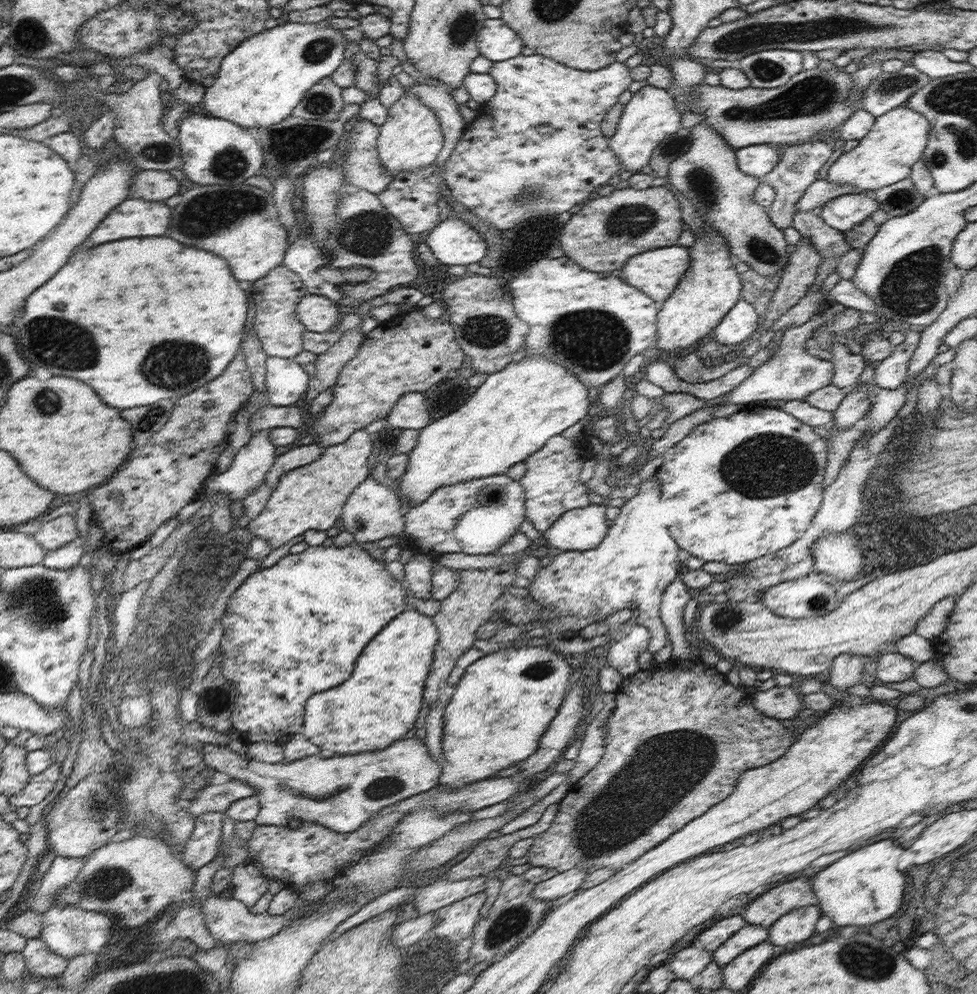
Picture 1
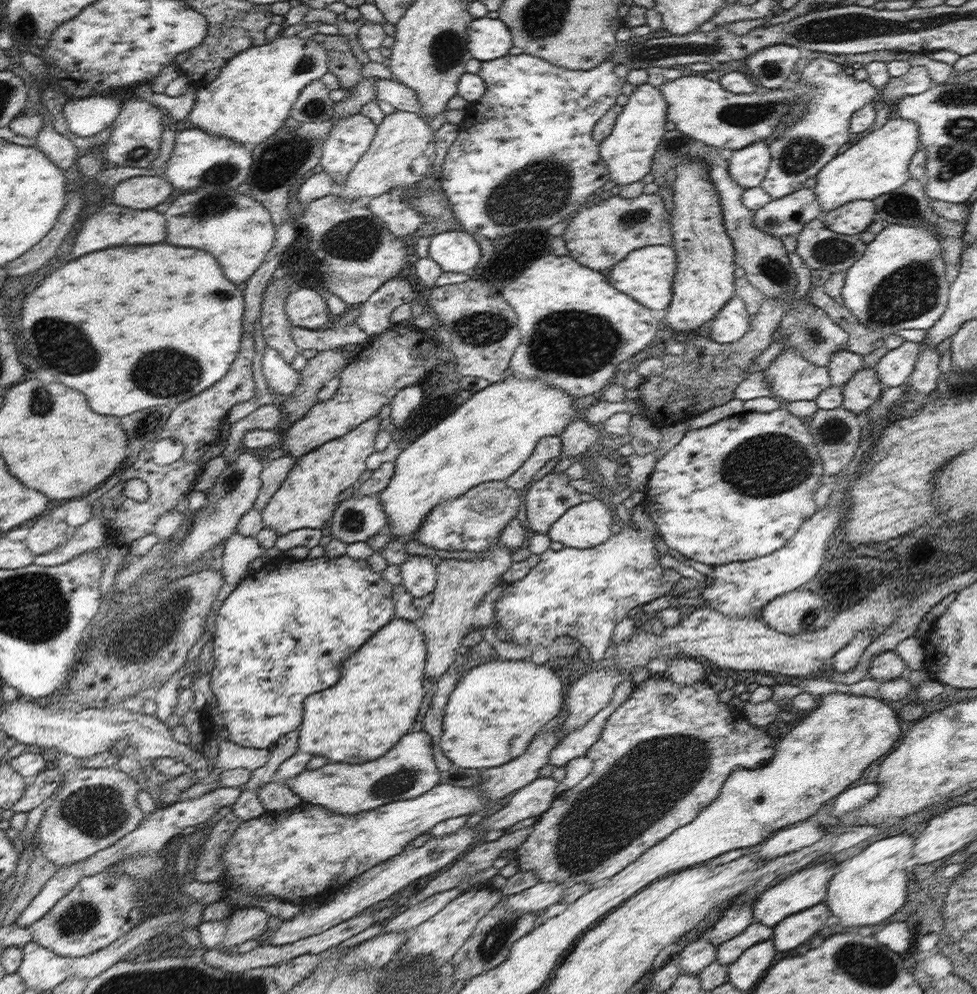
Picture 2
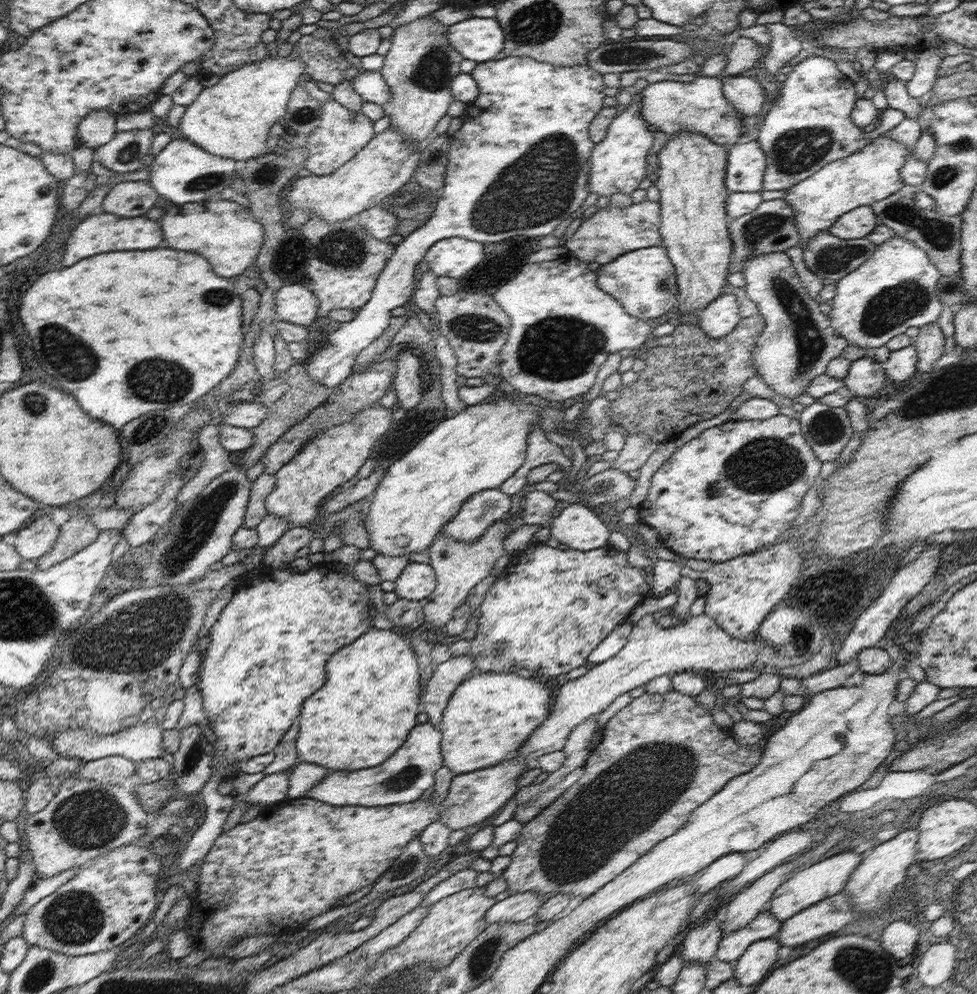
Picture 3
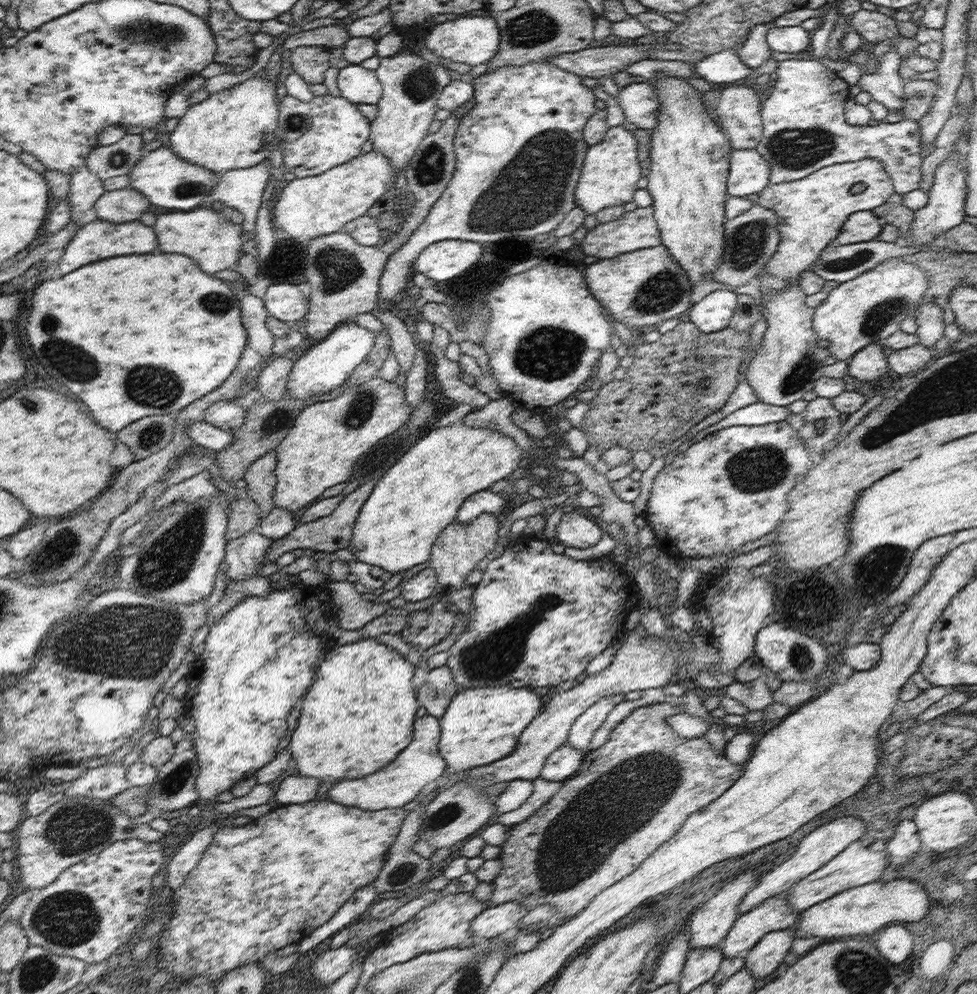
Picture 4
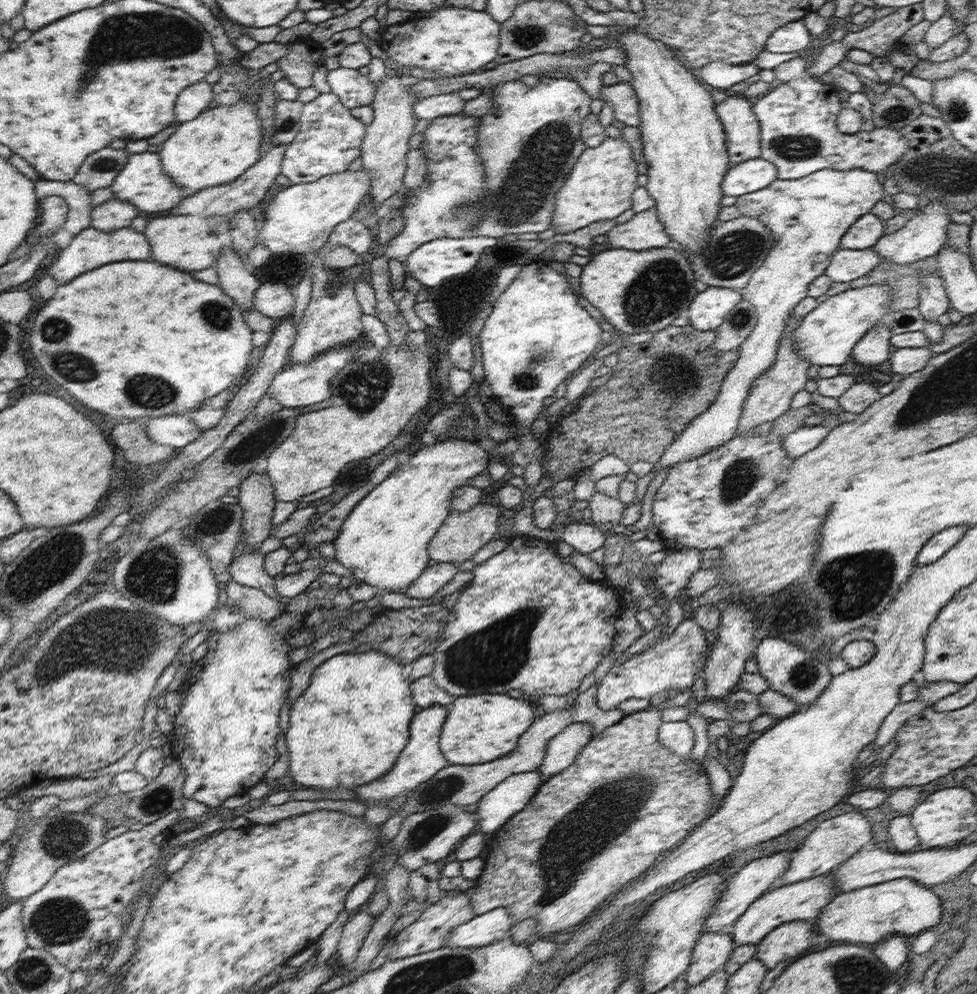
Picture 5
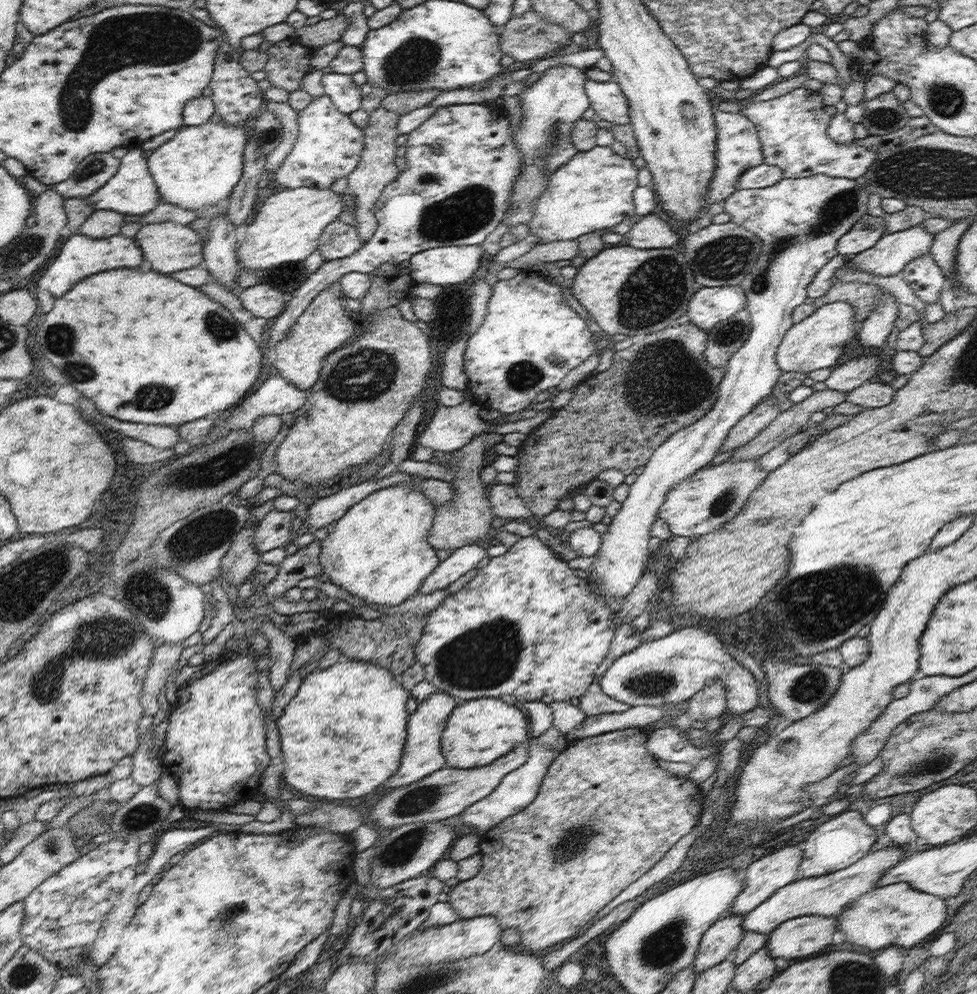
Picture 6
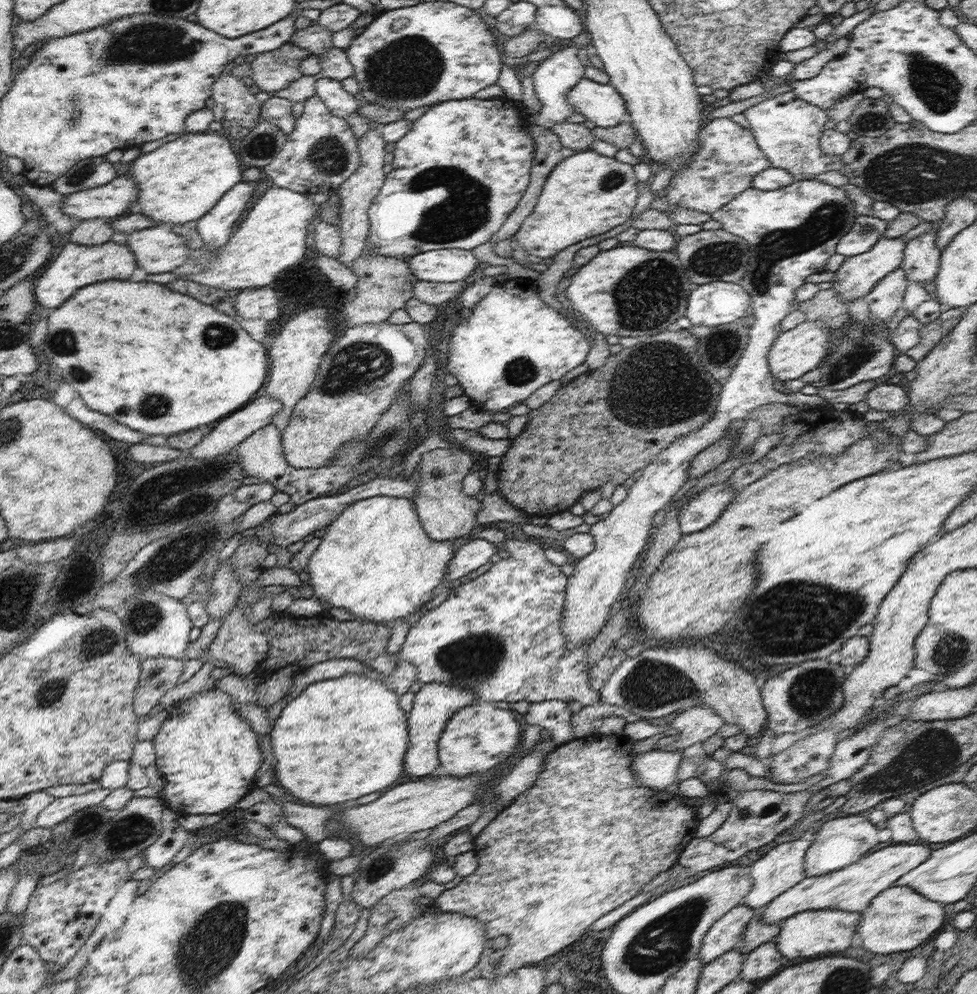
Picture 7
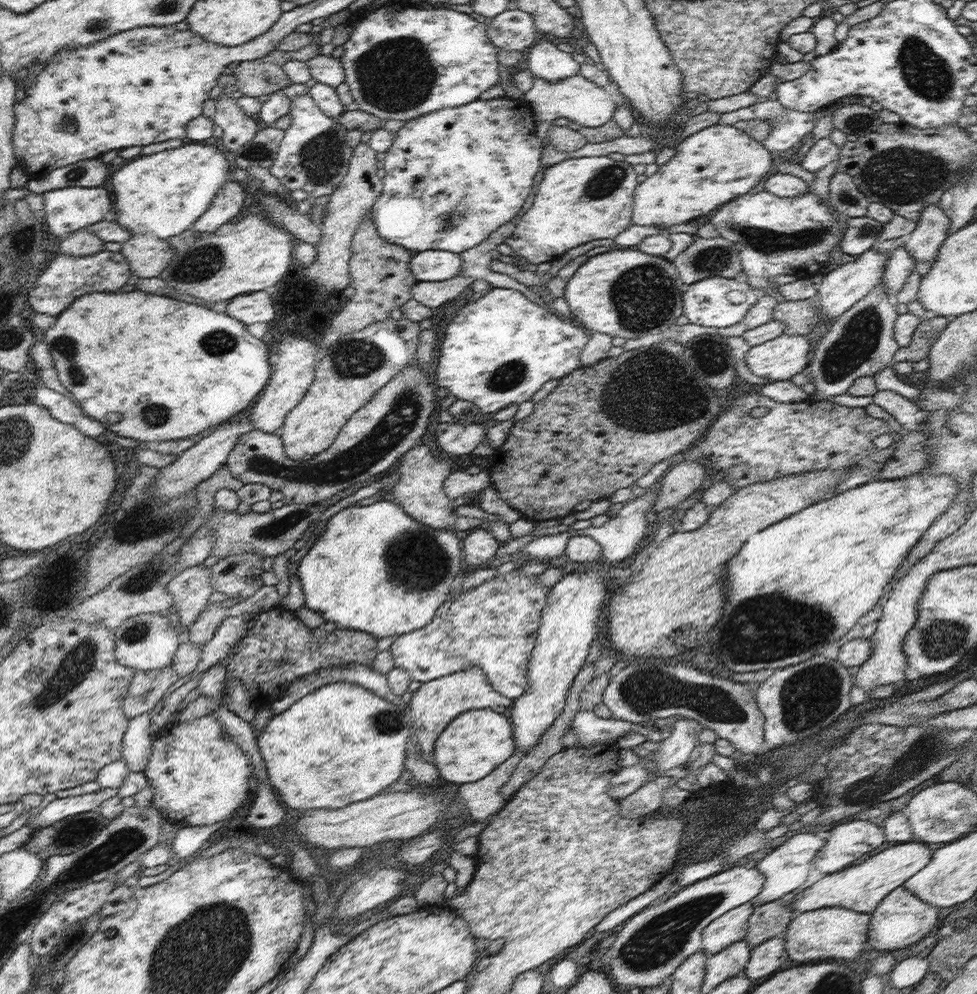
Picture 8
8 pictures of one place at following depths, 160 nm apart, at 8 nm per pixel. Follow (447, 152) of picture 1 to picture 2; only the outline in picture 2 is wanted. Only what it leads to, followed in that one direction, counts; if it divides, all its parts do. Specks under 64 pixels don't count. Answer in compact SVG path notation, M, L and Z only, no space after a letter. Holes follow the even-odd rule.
M378 79L376 81L376 99L384 100L392 104L398 110L421 114L421 104L419 103L416 91L396 79Z

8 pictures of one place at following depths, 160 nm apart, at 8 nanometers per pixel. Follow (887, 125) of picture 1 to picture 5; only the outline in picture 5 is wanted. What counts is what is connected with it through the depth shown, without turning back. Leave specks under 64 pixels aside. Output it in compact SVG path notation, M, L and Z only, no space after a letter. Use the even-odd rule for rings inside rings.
M860 168L846 171L823 169L796 180L777 178L762 190L738 197L736 207L742 215L754 217L766 225L774 240L762 266L752 273L748 286L740 290L741 299L754 306L757 323L739 346L738 358L728 371L715 401L708 410L692 419L684 432L665 448L652 471L658 473L664 466L672 467L685 460L700 458L726 445L734 437L750 389L776 362L791 312L808 297L812 281L825 273L848 228L886 197L881 175Z

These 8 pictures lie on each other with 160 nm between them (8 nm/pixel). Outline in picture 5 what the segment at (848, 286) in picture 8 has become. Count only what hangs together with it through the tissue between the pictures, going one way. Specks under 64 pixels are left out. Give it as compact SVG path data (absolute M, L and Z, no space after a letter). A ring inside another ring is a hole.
M932 200L924 209L919 211L918 215L910 215L908 223L904 227L881 236L880 240L873 246L873 249L882 259L889 260L894 264L912 264L923 258L937 256L943 249L947 240L948 226L952 224L949 218L952 210L947 208L947 204L943 200Z

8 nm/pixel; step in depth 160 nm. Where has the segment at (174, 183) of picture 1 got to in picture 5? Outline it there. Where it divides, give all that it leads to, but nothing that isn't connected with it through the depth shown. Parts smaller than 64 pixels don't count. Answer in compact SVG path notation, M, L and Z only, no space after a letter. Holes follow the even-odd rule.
M112 198L100 206L93 207L91 226L98 231L112 233L120 228L130 227L132 220L138 217L138 212L131 202Z

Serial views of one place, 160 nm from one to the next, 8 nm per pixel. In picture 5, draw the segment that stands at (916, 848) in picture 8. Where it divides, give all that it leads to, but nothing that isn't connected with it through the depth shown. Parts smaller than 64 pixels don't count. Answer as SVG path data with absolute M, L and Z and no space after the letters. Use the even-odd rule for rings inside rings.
M829 873L801 880L794 884L787 884L774 888L770 892L758 897L749 907L748 910L735 922L730 932L735 946L743 944L757 945L769 932L772 932L782 923L790 921L808 921L810 918L820 916L820 910L832 902L839 892L835 889L835 874Z

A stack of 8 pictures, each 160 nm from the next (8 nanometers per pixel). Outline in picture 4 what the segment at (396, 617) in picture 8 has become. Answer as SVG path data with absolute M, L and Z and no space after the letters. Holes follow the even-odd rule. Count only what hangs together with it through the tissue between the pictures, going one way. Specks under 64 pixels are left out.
M455 423L434 429L416 445L410 447L380 478L373 483L373 491L358 513L349 549L360 562L379 566L392 575L422 564L431 555L438 535L452 521L471 494L490 489L497 480L506 479L524 456L514 439L502 435L500 430L482 429Z

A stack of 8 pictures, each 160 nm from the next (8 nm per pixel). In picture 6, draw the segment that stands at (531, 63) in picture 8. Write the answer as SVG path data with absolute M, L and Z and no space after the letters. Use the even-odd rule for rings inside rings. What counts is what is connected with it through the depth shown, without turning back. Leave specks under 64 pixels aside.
M556 63L545 70L545 73L518 96L522 100L523 119L520 129L513 132L514 140L522 152L520 175L510 193L510 207L504 215L502 224L508 228L518 224L530 226L535 216L536 204L546 186L550 184L550 175L562 168L577 148L572 144L572 127L580 120L584 111L590 107L585 93L585 80L588 76L575 66Z

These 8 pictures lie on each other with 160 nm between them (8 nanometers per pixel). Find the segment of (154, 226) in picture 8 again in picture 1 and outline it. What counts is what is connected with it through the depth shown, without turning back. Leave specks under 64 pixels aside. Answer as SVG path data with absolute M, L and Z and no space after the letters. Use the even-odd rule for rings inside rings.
M287 23L278 24L272 29L265 29L260 34L251 36L241 42L228 56L222 59L220 70L214 79L214 82L210 85L209 89L206 89L205 95L203 96L204 108L207 114L215 116L216 118L223 118L229 120L242 128L251 129L254 133L256 128L268 128L273 124L282 122L285 118L293 114L293 108L298 106L298 103L302 100L307 90L312 88L312 85L321 81L323 78L331 76L331 74L340 66L342 60L344 60L346 39L342 36L342 33L338 29L330 27L330 25L322 26L320 23Z

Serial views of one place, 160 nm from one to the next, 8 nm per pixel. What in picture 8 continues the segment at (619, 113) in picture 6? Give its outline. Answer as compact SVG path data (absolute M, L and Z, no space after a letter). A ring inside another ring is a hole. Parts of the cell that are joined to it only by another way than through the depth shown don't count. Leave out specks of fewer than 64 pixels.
M582 73L556 82L533 76L533 86L524 94L524 99L532 109L537 135L542 139L545 138L552 122L557 118L568 118L581 126L594 128L602 126L612 119L618 106L614 99L612 100L612 96L604 90L604 87L588 80Z

